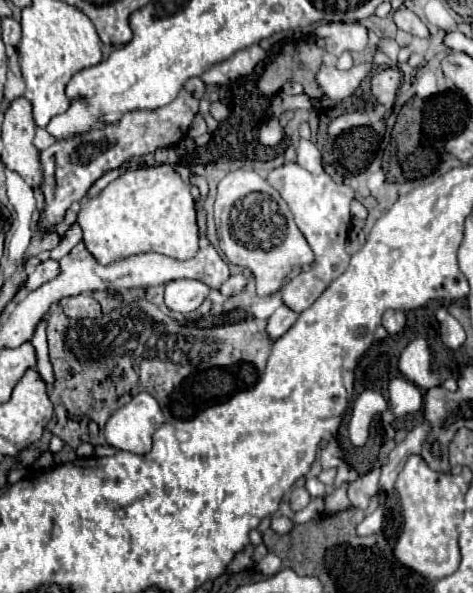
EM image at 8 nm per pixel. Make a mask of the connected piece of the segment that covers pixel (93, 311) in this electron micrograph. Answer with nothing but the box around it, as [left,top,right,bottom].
[60,294,102,318]

